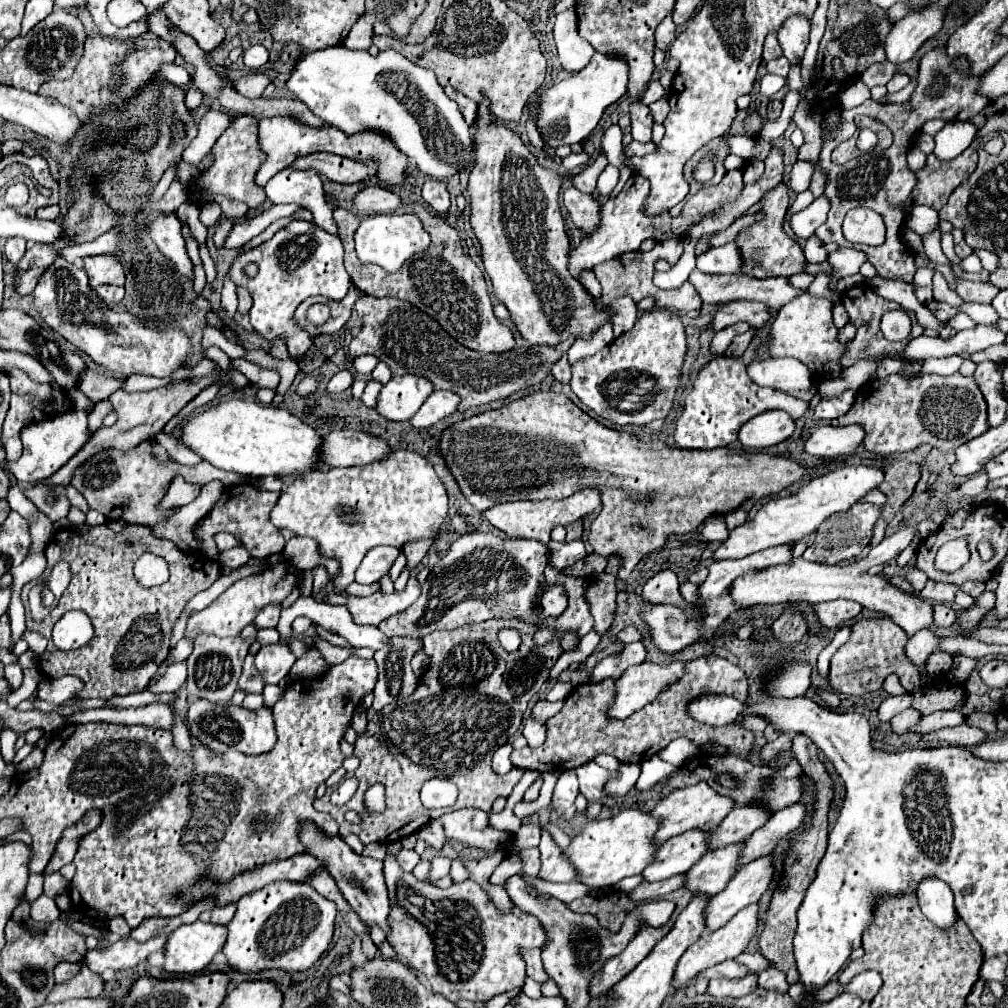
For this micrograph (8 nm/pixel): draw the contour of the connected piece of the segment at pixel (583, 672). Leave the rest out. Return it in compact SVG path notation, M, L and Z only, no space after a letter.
M581 665L578 669L571 672L562 672L558 676L560 682L572 682L573 686L577 686L580 683L588 682L591 677L591 672L587 669L585 665Z

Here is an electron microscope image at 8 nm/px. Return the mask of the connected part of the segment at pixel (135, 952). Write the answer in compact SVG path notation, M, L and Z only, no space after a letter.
M156 936L148 942L136 942L128 938L120 938L106 948L94 948L86 954L86 962L92 968L92 972L102 974L104 970L128 970L136 968L140 962L144 962L152 952L162 950L168 936Z

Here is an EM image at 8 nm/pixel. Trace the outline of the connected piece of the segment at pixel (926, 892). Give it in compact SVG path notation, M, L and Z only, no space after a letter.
M928 878L916 890L922 914L936 924L940 930L950 930L958 922L958 912L954 904L952 890L936 878Z

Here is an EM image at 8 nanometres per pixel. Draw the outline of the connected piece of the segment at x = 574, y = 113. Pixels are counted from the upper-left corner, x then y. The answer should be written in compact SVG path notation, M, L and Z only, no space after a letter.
M596 52L584 70L544 90L536 116L536 126L544 138L544 144L558 148L562 144L574 144L588 138L588 134L596 128L602 112L626 94L628 70L630 66L622 56Z

